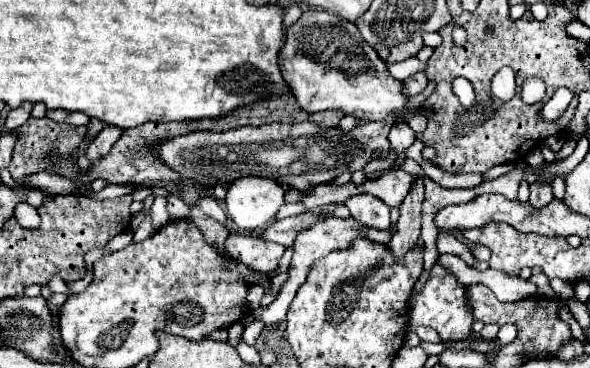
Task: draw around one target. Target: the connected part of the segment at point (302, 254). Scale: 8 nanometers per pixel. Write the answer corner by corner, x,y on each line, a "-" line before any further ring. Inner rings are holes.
327,216
325,220
317,222
313,228
303,230
303,232
297,236
293,244
294,253
289,266
289,276
287,276
287,282
283,284
283,288
281,288
279,296
275,298
275,302
273,302
271,306
255,310
255,312
253,312
253,316
255,316
255,318
261,318
261,320
265,322
265,326
271,326
271,324
277,324
277,322
285,320
285,314
287,314
287,310
289,310
289,304
293,302
297,288
305,282
305,278
307,278
307,272
309,272
311,264
313,264
315,260
323,258
323,256
325,256
325,254
329,254
329,252
335,252
335,250
347,250
347,248
349,248
349,244
351,244
355,238
361,238
361,236
363,236
363,234
361,234
361,230
363,230
363,228
365,228
365,226
363,226
363,224
359,224
359,222
357,222
357,220
353,220
353,218
339,220
339,218
335,218
335,216

